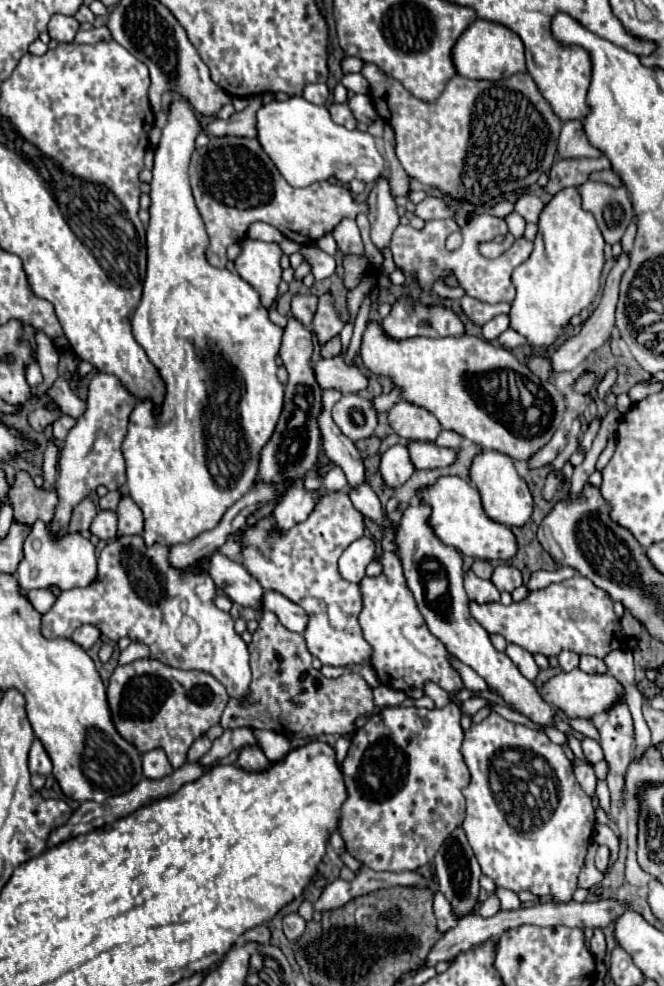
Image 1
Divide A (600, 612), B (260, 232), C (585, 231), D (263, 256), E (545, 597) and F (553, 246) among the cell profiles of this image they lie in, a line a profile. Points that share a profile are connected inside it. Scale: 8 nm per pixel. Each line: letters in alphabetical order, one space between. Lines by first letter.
A E
B
C F
D

